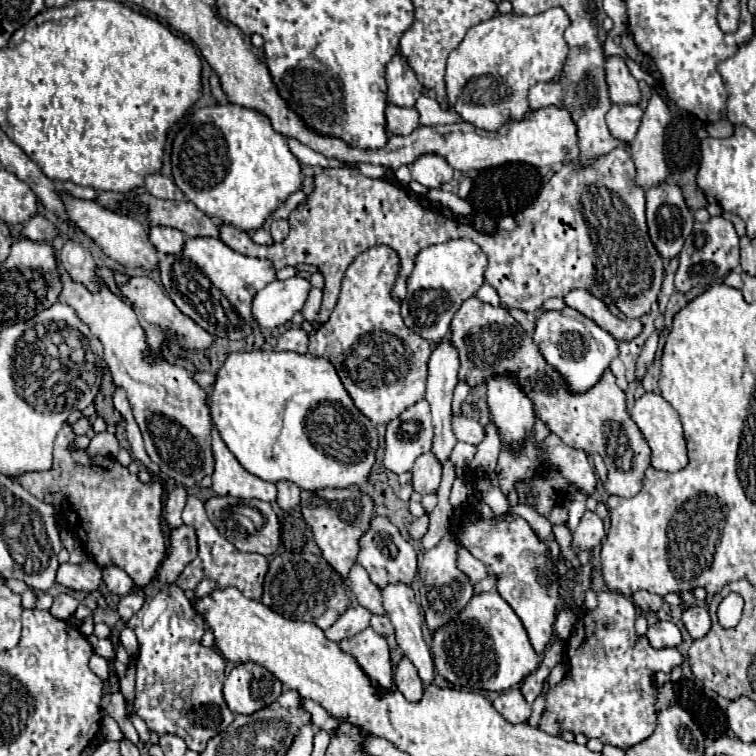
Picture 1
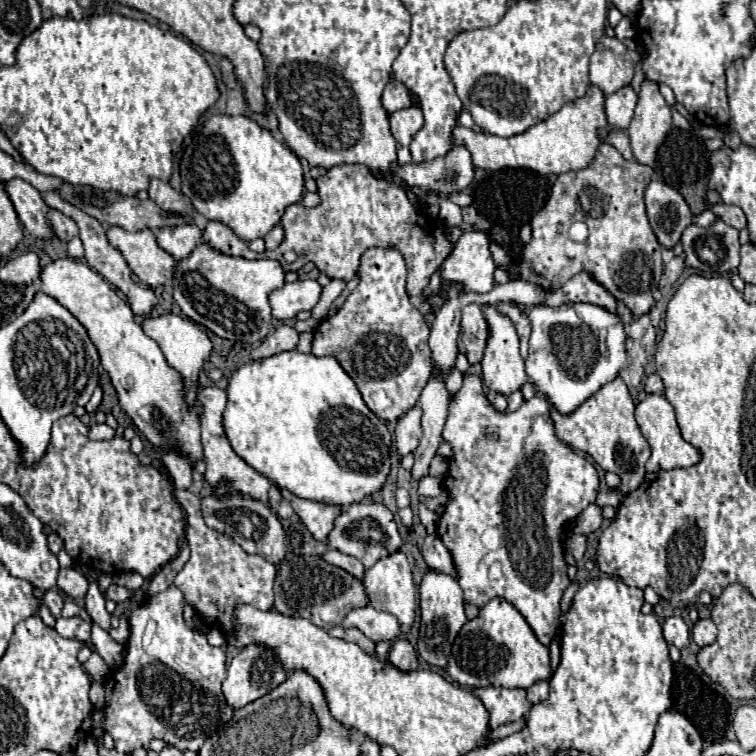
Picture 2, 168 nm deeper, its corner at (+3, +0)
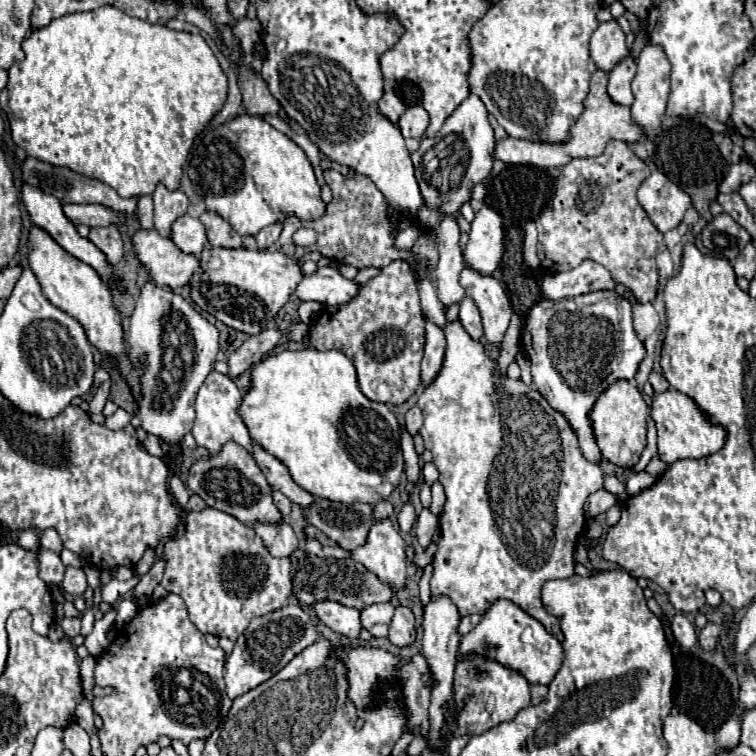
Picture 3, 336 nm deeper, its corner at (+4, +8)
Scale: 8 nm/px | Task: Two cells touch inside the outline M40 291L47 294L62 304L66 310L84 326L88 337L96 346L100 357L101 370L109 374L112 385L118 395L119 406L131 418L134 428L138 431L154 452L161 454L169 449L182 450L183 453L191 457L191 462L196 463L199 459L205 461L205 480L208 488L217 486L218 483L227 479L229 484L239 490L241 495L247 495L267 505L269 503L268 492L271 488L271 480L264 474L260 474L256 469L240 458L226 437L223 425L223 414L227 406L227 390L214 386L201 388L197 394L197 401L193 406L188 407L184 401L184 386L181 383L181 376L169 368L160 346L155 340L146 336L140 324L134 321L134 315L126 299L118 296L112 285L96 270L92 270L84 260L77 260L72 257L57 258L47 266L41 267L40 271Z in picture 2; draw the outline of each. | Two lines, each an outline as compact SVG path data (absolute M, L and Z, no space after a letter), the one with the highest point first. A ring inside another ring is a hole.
M69 256L57 258L47 266L41 267L40 291L62 304L84 326L88 337L98 351L101 370L109 374L112 385L114 385L119 406L131 418L134 428L145 439L146 444L158 454L169 451L169 449L182 450L188 457L191 457L191 462L194 464L199 459L203 459L199 402L195 401L191 407L185 404L184 386L182 386L180 374L174 368L168 367L160 346L155 340L146 336L140 324L134 321L133 312L126 299L118 296L112 285L106 282L96 270L87 266L84 260L77 260Z
M214 386L201 388L197 394L200 410L200 431L201 431L201 451L203 461L205 461L205 480L208 488L217 486L218 483L227 479L229 484L239 490L241 495L247 495L267 505L269 503L268 492L271 488L271 480L264 474L260 474L256 469L240 458L226 437L223 425L223 414L227 406L227 390Z

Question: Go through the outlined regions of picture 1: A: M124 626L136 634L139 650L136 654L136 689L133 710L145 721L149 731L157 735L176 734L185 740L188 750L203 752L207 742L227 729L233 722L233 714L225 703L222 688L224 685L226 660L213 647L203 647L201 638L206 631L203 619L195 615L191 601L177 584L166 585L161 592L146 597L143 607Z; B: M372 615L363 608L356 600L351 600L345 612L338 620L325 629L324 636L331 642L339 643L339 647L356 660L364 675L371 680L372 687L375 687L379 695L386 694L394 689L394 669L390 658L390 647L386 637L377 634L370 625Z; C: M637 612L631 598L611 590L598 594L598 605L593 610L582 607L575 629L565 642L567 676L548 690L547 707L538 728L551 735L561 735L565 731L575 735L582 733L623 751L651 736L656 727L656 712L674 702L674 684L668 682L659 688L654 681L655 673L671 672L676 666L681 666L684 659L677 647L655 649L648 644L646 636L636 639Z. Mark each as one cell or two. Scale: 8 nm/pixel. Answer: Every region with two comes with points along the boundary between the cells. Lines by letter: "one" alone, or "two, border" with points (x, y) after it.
A: one
B: two, border (370, 625), (364, 627), (351, 637), (343, 639), (340, 643)
C: one

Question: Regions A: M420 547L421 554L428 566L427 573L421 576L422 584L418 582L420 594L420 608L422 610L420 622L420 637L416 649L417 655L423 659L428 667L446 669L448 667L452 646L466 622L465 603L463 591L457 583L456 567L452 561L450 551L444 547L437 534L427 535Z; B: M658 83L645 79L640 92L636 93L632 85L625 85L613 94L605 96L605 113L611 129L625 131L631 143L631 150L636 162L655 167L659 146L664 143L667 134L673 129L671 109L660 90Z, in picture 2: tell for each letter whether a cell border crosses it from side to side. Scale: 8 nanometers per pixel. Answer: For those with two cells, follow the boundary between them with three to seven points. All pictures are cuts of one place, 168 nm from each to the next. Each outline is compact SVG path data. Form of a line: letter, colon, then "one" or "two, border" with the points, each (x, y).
A: two, border (429, 569), (443, 573), (456, 577)
B: two, border (637, 93), (633, 116), (626, 131)

